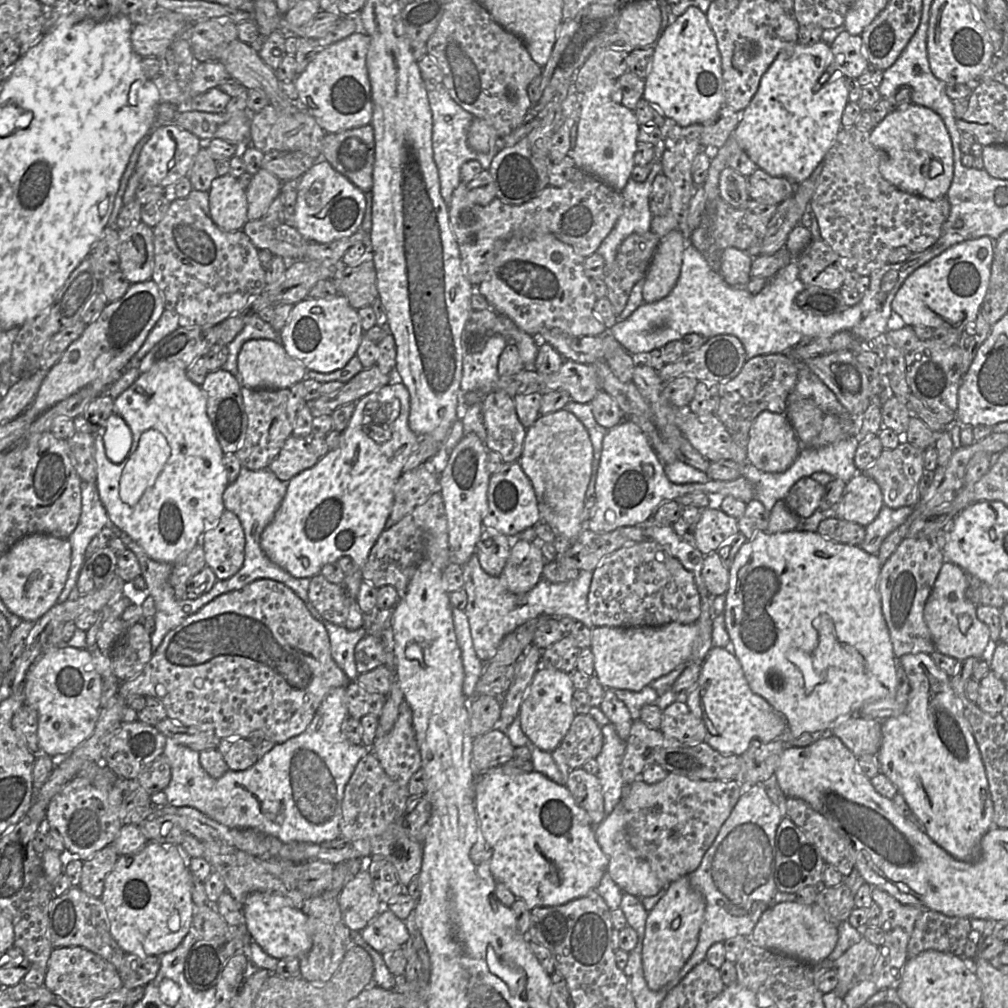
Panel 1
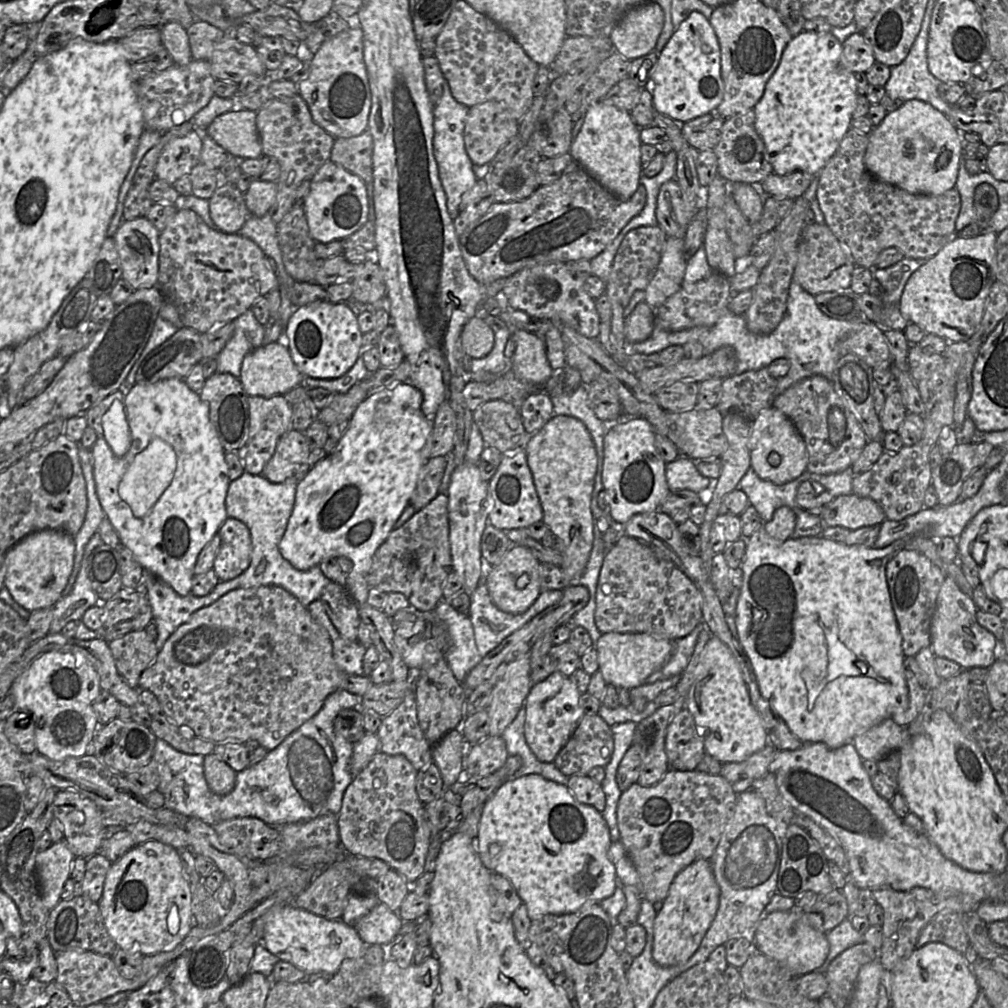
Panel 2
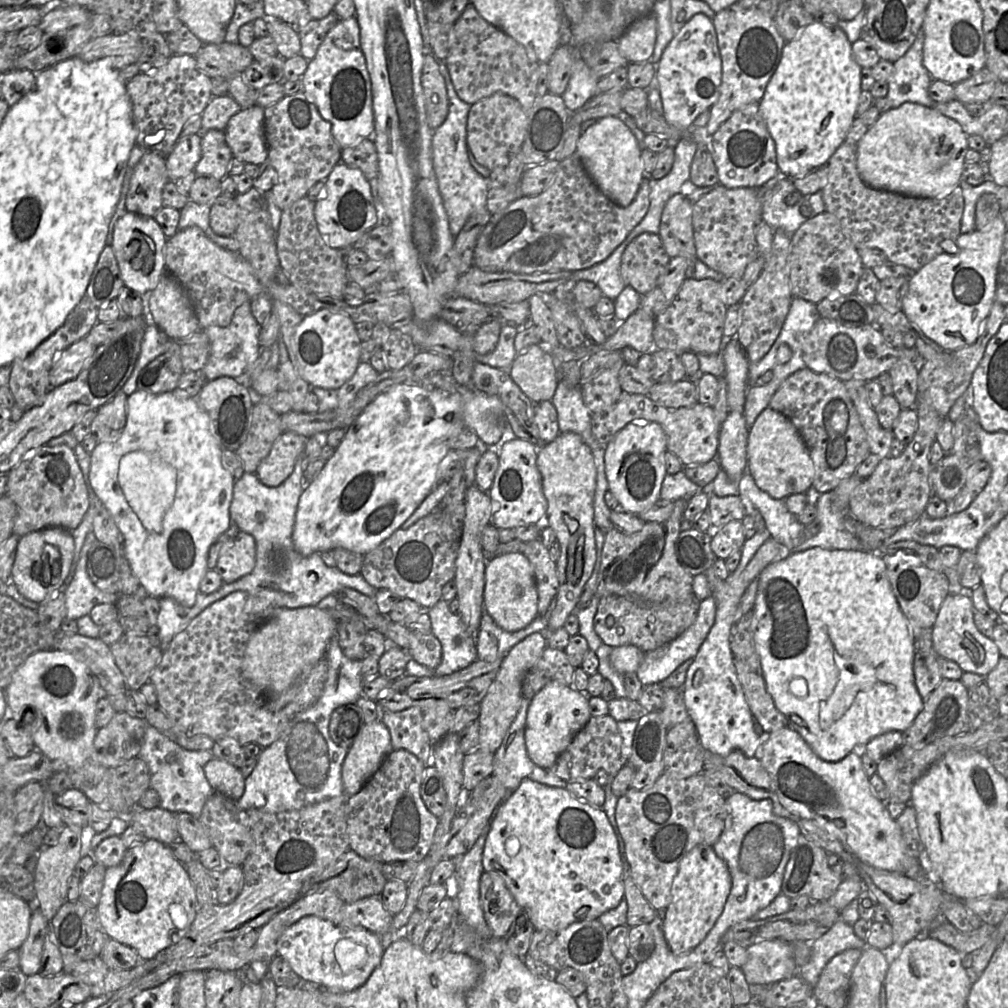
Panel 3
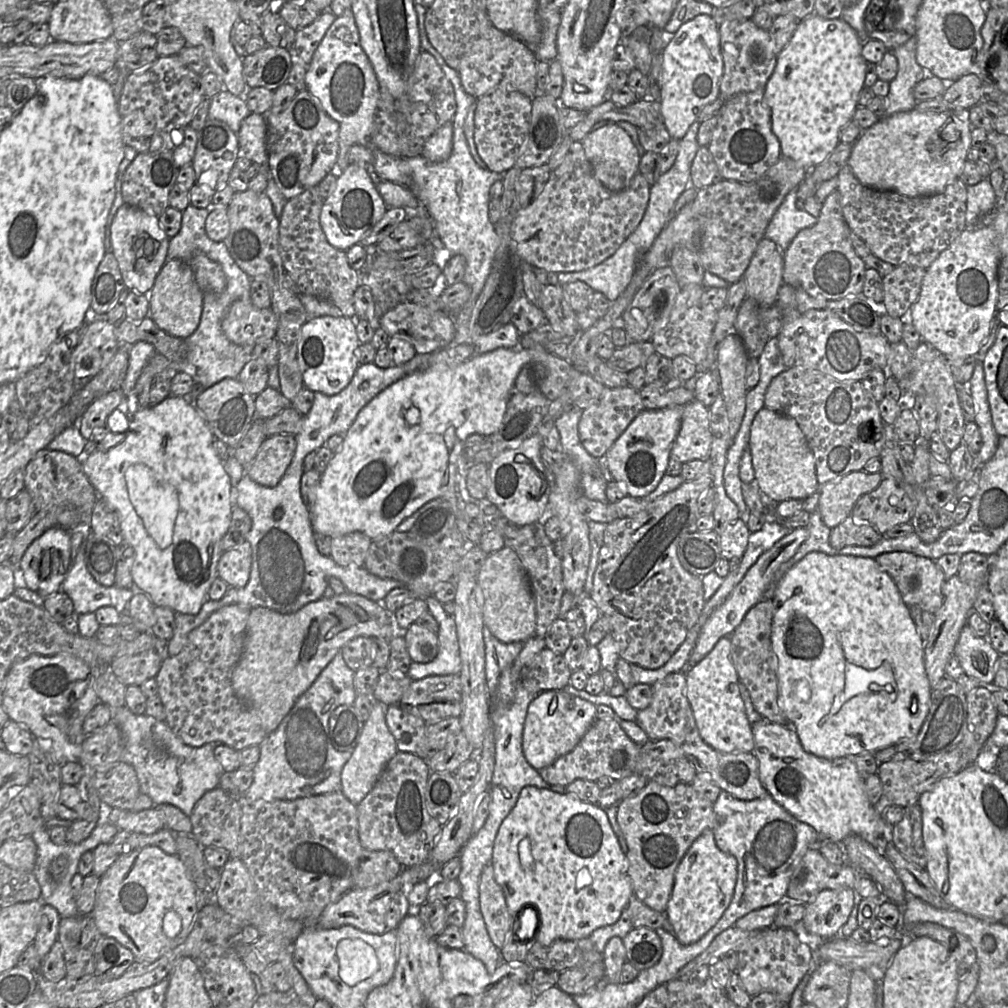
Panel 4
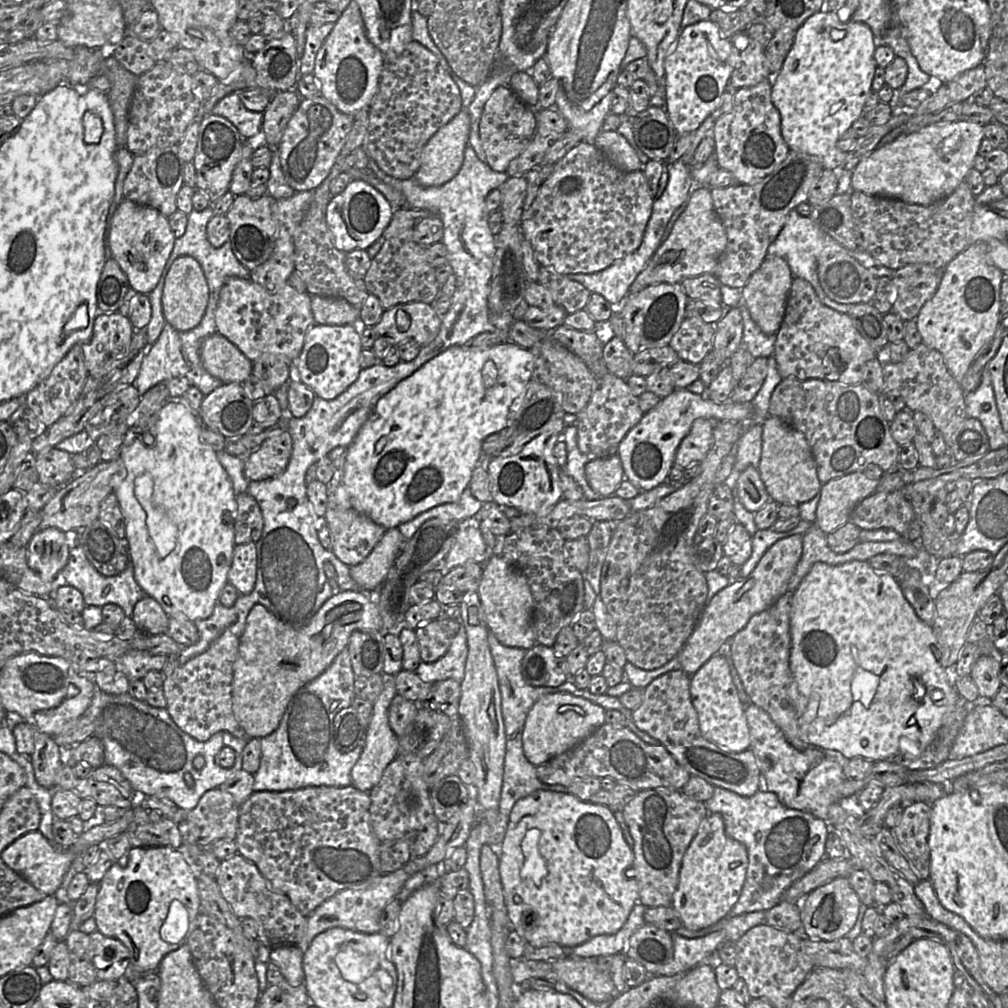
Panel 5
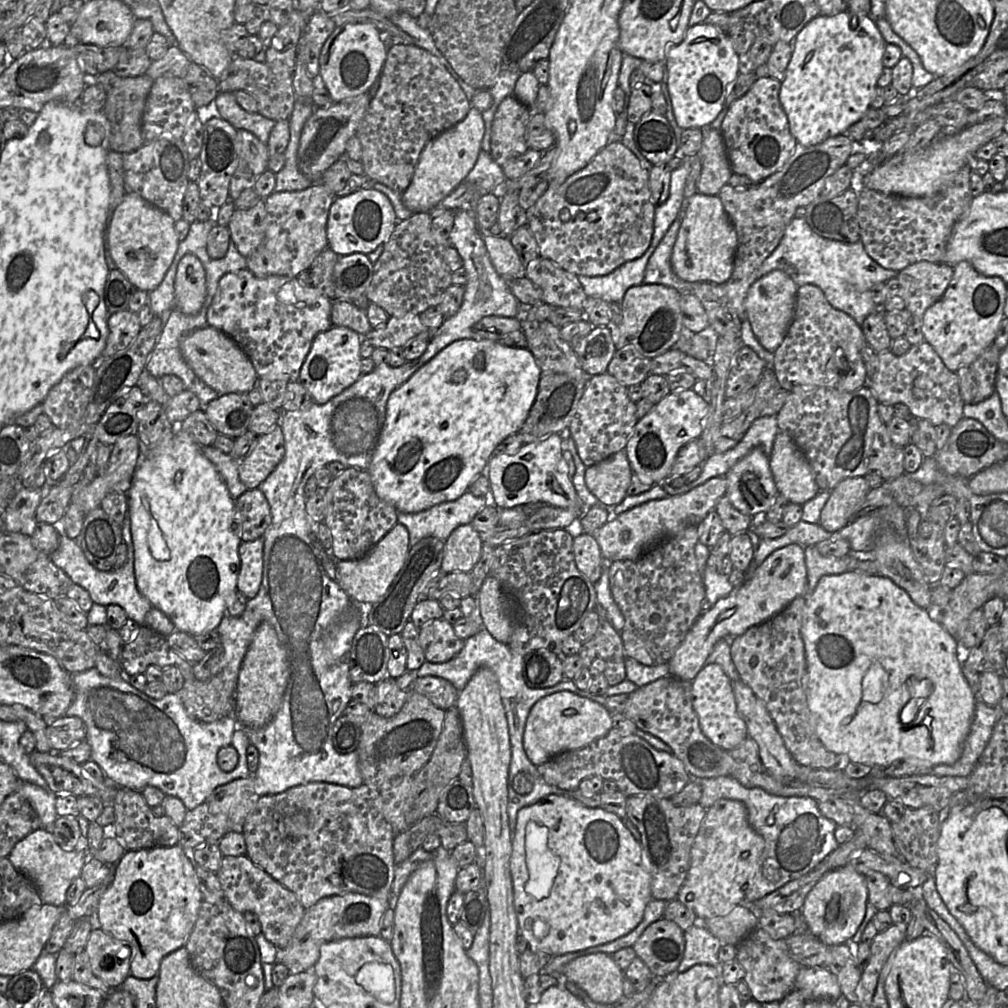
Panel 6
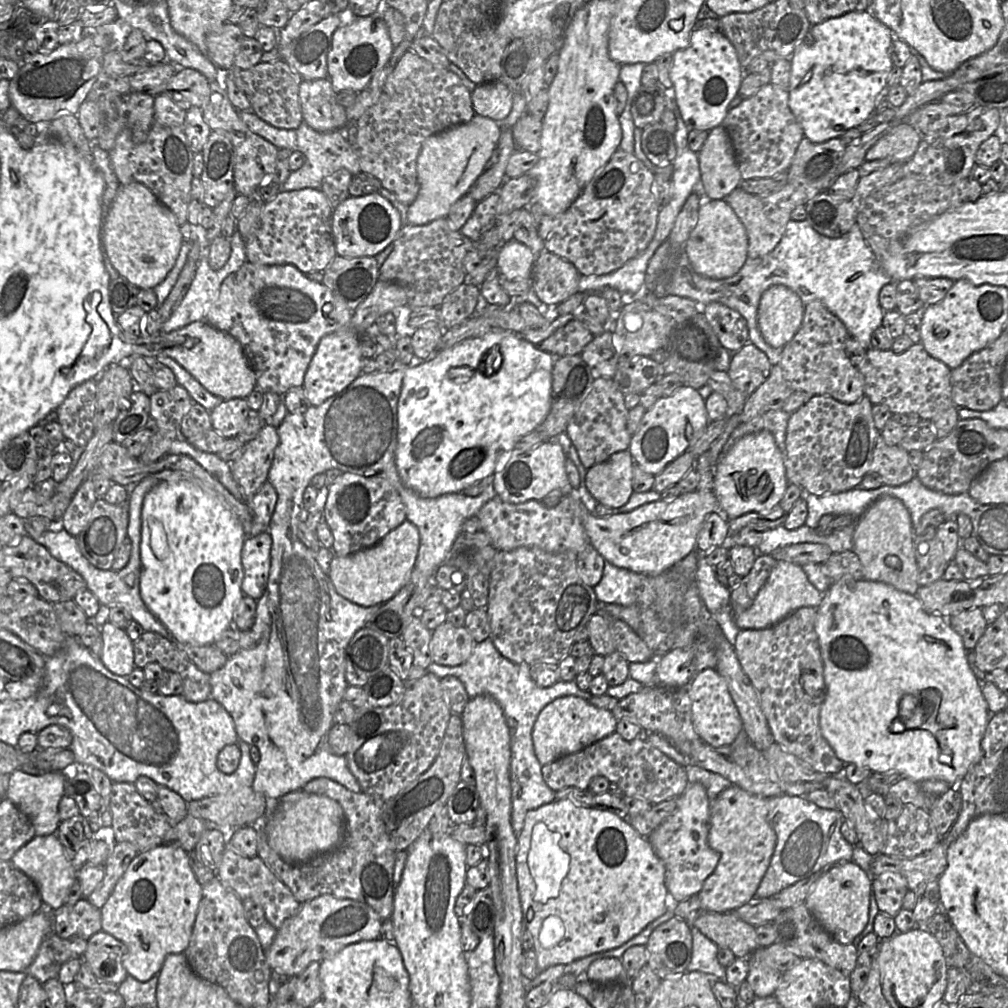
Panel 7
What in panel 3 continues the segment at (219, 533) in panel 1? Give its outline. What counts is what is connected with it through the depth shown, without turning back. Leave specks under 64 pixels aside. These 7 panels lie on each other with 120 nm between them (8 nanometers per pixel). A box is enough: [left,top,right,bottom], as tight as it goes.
[214,531,255,583]

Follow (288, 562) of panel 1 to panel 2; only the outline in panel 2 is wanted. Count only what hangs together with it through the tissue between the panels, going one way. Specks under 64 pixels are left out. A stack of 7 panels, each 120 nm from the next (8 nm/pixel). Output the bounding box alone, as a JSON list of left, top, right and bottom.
[279,383,433,606]

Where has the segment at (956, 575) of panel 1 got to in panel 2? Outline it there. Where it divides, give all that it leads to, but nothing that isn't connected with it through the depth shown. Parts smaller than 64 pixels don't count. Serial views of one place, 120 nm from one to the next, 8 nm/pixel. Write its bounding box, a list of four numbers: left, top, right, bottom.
[930,577,997,670]

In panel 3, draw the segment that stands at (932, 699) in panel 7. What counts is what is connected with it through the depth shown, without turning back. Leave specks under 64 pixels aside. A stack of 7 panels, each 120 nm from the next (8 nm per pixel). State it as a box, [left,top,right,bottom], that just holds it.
[752,546,923,762]

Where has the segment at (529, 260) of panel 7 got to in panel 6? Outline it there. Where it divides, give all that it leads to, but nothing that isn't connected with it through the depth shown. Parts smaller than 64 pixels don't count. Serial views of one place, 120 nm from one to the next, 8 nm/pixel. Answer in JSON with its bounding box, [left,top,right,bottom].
[484,235,526,281]

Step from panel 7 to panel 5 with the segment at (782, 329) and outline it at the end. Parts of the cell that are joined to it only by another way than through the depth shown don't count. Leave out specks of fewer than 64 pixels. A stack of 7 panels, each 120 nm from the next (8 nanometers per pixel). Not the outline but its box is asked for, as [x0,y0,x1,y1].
[741,255,793,334]

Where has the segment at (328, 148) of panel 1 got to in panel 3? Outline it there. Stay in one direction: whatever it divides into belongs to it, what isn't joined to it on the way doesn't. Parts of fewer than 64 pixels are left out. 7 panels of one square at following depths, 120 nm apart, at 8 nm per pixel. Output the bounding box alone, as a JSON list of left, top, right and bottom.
[340,138,378,180]

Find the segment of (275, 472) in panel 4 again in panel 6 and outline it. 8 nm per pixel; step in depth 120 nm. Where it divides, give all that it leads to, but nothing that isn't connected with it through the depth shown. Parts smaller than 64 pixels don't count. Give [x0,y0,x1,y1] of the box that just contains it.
[239,425,285,489]

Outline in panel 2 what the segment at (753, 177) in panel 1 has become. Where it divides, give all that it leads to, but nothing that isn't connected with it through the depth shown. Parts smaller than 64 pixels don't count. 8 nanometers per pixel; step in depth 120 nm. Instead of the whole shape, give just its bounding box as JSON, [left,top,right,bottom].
[761,171,814,199]

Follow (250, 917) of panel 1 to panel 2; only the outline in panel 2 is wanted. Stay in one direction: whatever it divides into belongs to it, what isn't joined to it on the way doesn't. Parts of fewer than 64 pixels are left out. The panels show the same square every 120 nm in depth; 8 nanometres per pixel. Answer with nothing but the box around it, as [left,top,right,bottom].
[262,904,367,975]

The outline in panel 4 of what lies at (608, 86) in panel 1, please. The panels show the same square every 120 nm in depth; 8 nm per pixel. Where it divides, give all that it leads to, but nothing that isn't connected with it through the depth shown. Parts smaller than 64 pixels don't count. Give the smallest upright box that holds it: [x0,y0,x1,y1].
[581,122,640,192]

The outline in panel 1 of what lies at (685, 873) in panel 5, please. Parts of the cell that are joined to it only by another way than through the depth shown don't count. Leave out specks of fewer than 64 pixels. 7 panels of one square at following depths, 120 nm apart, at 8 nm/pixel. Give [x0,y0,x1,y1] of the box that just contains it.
[642,875,705,991]

